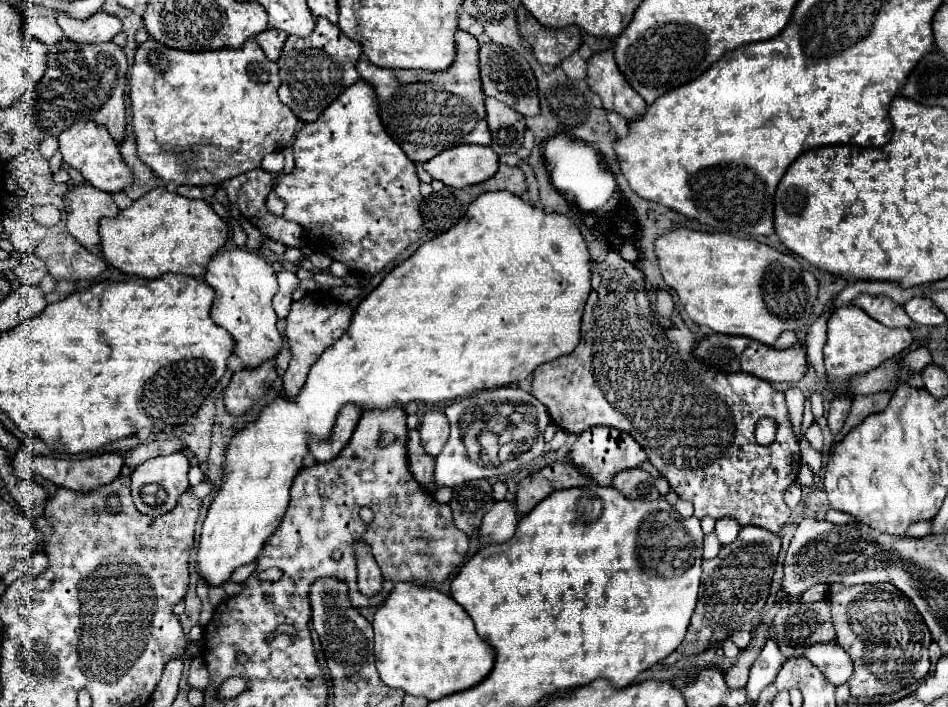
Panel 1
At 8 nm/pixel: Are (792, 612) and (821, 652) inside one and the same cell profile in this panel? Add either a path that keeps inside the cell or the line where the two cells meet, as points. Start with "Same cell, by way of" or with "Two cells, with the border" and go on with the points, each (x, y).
Two cells, with the border (805, 656), (806, 651), (812, 645), (815, 645), (816, 643), (835, 640)

